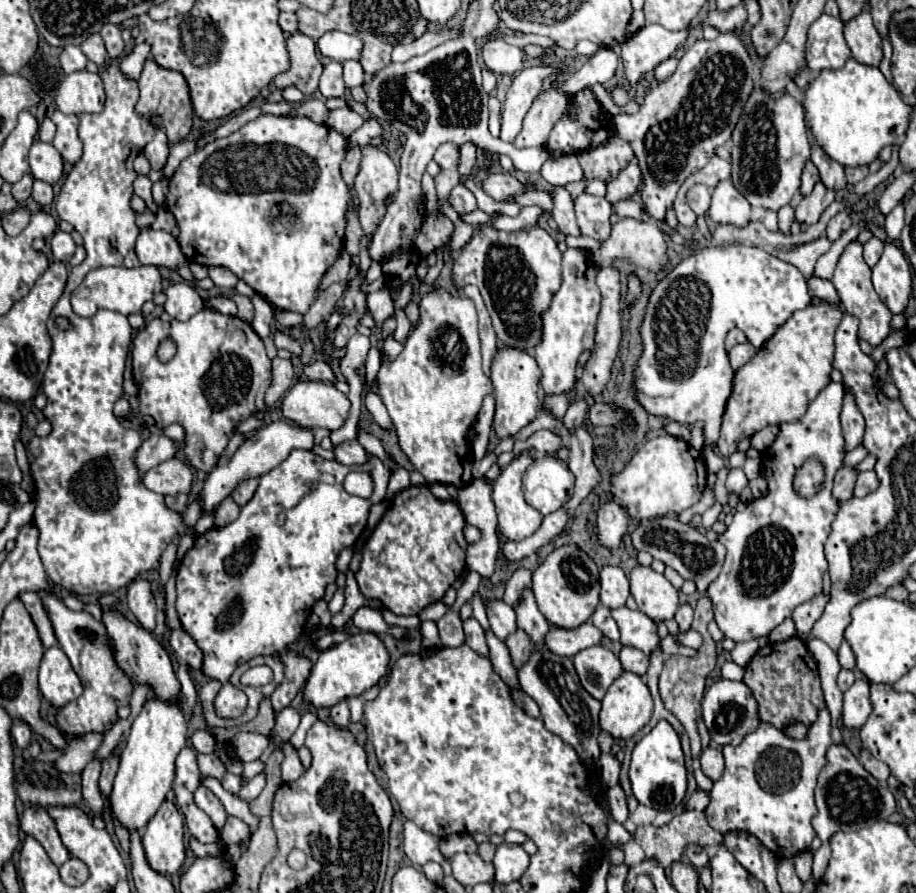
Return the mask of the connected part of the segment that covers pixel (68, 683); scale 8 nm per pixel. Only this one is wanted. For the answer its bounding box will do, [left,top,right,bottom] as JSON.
[38,646,82,706]

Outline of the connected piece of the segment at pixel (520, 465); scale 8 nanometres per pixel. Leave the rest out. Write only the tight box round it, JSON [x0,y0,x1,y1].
[492,454,542,540]

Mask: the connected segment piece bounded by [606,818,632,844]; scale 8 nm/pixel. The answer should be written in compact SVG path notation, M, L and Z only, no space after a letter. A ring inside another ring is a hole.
M612 818L608 820L606 826L608 826L608 832L610 832L610 840L612 840L612 844L620 844L620 842L626 844L626 842L632 838L630 832L628 832L622 824L618 824L616 820L612 820Z

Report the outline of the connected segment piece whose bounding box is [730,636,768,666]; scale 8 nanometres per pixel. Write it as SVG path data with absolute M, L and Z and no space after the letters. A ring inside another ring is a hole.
M760 636L760 638L752 638L746 642L736 642L736 648L730 652L732 660L740 666L746 666L750 662L750 656L754 656L754 652L758 652L758 648L768 644L768 636Z

